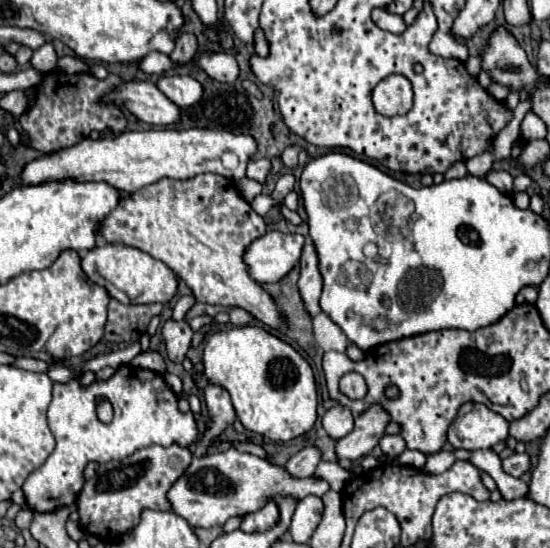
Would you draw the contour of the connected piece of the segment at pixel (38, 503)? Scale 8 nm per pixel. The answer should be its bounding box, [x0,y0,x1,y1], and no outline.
[23,365,199,513]

